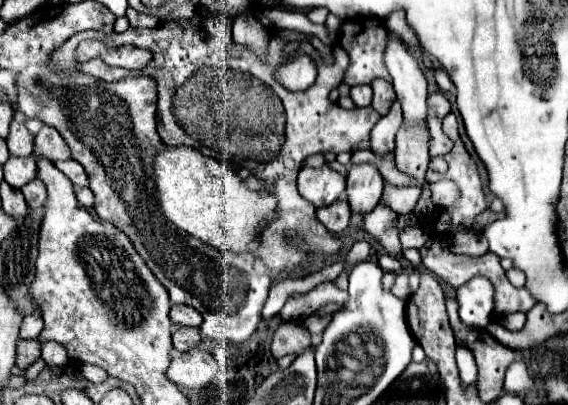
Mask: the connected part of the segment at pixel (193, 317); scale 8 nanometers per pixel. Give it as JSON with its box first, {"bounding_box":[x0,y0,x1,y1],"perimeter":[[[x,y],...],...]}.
{"bounding_box":[171,304,201,326],"perimeter":[[[173,304],[171,320],[181,326],[201,326],[201,314],[187,304]]]}

